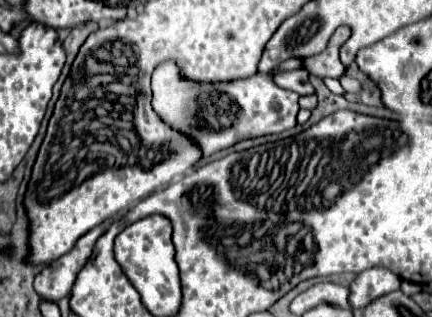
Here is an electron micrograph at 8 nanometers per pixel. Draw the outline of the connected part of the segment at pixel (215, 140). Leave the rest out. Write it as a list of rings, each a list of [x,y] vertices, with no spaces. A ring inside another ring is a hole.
[[[167,62],[155,70],[151,88],[153,108],[157,114],[161,114],[161,118],[173,128],[193,134],[203,150],[203,156],[229,148],[239,140],[277,134],[297,124],[299,96],[275,86],[273,78],[261,72],[229,84],[215,82],[213,86],[193,86],[193,82],[185,82],[181,74],[177,74],[177,66],[173,66],[173,62]]]

